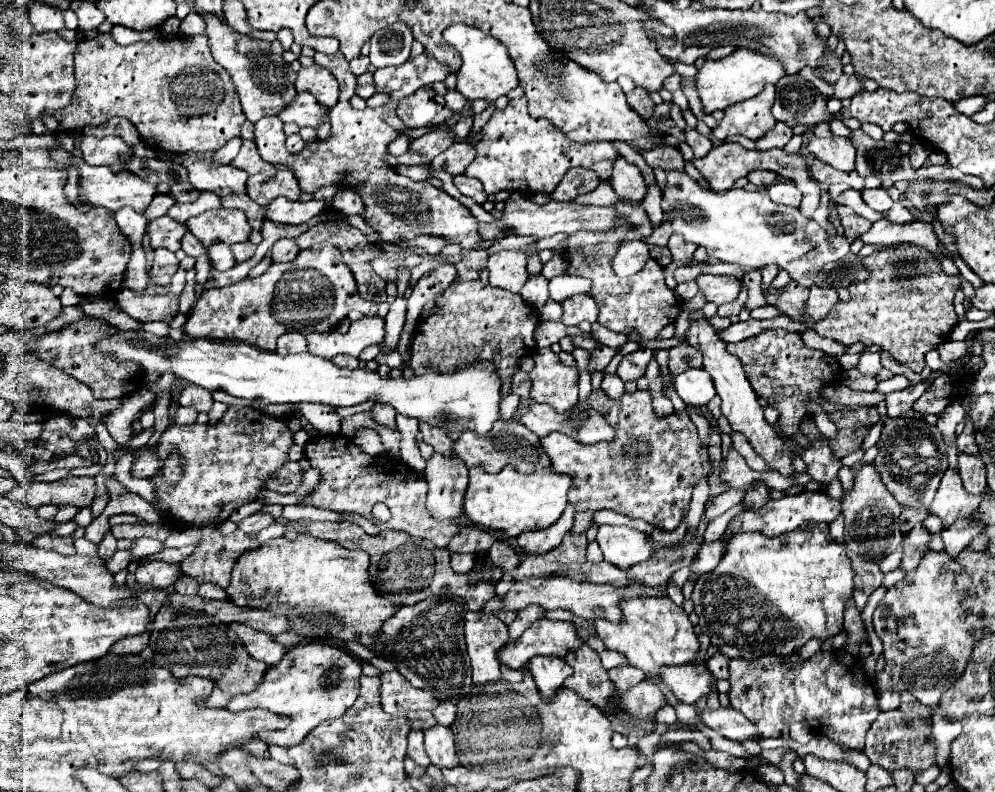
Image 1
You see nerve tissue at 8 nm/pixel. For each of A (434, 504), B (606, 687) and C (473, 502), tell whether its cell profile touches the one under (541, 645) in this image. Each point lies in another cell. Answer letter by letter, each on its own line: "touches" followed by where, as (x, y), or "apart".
A: apart
B: touches (574, 650)
C: apart

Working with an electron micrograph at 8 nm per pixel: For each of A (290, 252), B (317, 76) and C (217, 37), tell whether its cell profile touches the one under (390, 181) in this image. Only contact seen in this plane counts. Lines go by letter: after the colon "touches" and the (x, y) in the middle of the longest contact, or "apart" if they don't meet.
A: apart
B: touches (336, 81)
C: touches (265, 116)

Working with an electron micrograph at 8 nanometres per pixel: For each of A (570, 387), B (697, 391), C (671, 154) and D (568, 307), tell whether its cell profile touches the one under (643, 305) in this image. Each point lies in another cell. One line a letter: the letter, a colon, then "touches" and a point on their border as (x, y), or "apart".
A: apart
B: apart
C: apart
D: touches (596, 305)

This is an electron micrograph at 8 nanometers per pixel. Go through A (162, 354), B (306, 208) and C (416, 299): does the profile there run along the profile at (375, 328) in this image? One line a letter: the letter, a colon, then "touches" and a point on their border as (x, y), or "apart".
A: touches (319, 355)
B: apart
C: apart

